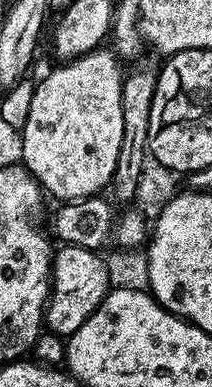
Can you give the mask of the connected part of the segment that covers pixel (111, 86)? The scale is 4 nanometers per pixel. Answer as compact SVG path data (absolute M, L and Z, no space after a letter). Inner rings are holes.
M97 48L60 64L44 79L35 83L30 114L22 131L22 165L32 173L49 195L64 198L65 203L95 198L111 183L118 164L118 148L122 148L122 84L121 63L108 48Z

